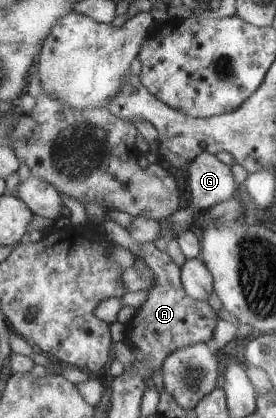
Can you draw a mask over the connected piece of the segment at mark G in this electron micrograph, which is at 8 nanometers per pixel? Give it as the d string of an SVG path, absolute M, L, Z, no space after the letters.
M200 152L188 164L186 171L194 213L233 198L237 184L230 166L220 162L214 154Z

